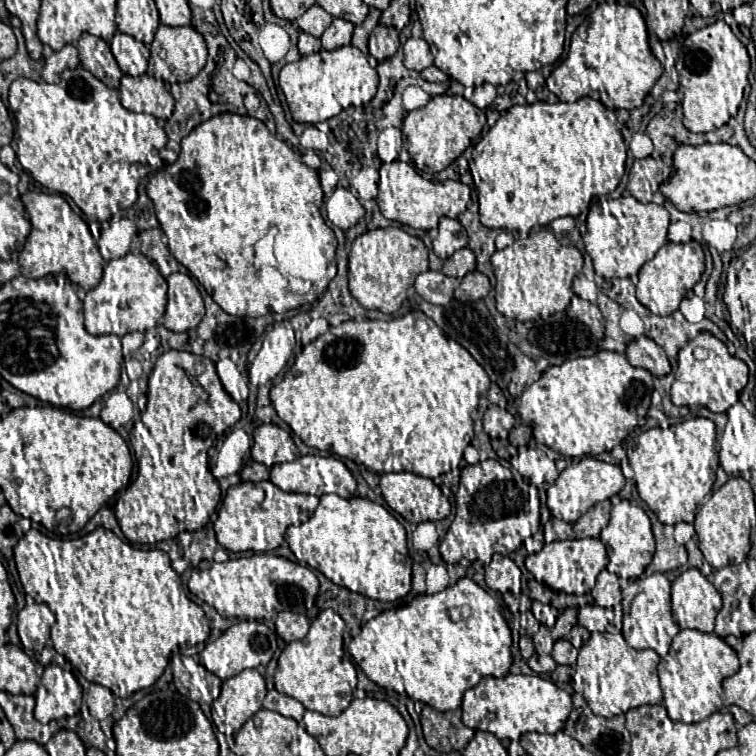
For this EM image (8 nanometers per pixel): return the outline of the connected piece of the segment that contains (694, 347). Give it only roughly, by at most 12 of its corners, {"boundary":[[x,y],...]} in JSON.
{"boundary":[[709,332],[679,350],[675,406],[727,412],[749,370]]}

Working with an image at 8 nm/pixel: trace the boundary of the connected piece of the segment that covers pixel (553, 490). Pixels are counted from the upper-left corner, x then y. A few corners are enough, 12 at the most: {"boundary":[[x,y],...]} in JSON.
{"boundary":[[585,456],[547,490],[553,517],[573,524],[625,484],[617,464]]}

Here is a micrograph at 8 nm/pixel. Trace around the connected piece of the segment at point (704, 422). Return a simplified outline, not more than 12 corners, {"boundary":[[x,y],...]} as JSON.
{"boundary":[[713,420],[651,428],[629,452],[663,524],[695,520],[719,466]]}

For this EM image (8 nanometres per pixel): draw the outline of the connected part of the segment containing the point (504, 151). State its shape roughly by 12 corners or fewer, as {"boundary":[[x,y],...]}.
{"boundary":[[599,100],[509,108],[469,161],[481,224],[527,236],[617,188]]}

